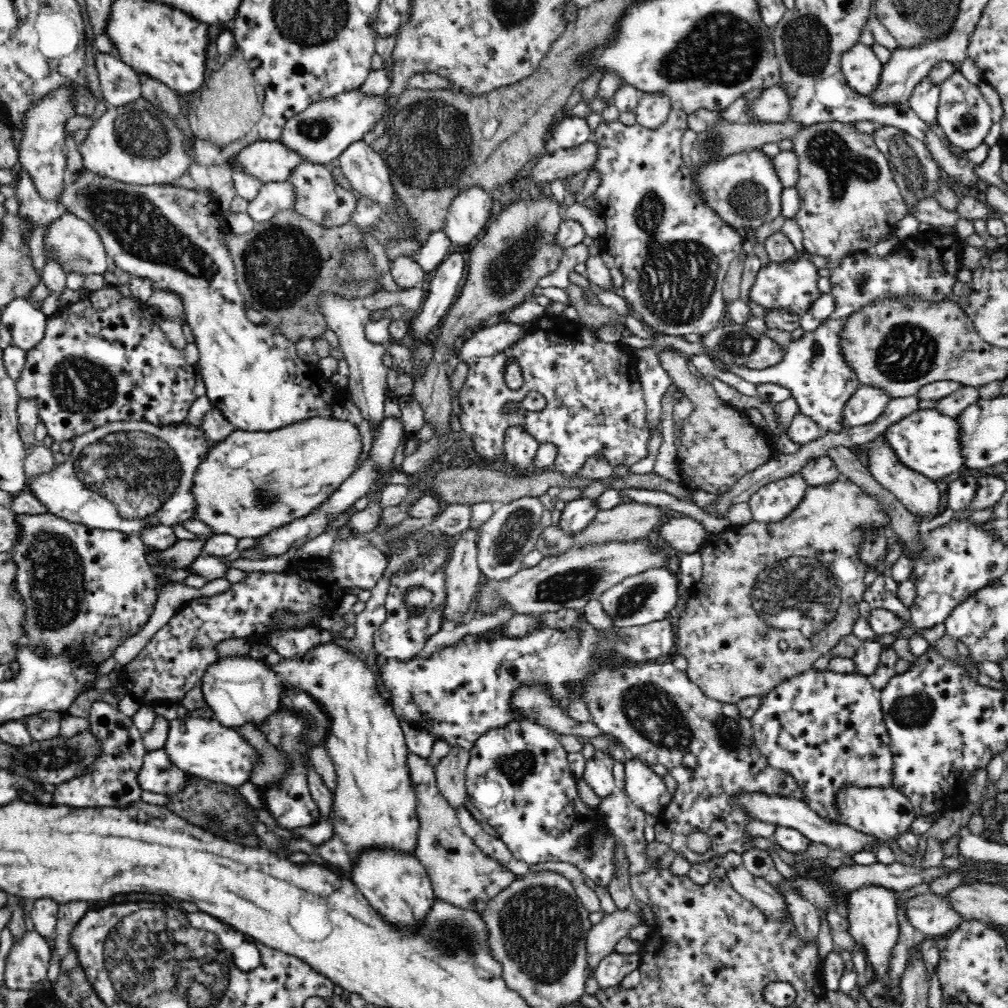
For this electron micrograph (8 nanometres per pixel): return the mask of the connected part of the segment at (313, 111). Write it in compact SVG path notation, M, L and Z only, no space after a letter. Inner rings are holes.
M348 91L311 104L306 110L292 116L282 126L281 134L276 140L303 161L326 165L334 158L339 158L341 152L352 142L363 138L383 113L387 114L382 97L364 97L356 91Z

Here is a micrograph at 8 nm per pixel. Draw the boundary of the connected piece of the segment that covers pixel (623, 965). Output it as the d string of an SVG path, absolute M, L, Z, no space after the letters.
M615 951L597 964L594 979L602 988L621 984L625 976L639 969L640 963L638 955L624 955Z

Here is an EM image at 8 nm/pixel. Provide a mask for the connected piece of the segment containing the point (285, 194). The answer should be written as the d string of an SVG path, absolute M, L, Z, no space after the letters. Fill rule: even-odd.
M286 181L263 183L256 198L246 203L245 212L256 223L266 222L274 216L276 210L290 208L292 200L294 195L290 183Z

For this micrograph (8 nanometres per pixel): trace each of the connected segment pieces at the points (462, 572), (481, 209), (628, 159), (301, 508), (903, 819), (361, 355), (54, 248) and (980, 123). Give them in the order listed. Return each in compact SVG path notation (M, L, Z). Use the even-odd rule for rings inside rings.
M480 528L466 530L454 545L447 569L446 592L448 592L448 610L445 618L452 621L466 611L473 596L476 582L482 577L479 567L478 540L482 536Z
M478 187L461 192L450 207L443 231L454 246L468 245L488 222L491 212L491 197Z
M673 108L670 111L670 116L666 124L662 124L659 128L650 129L644 126L626 127L619 122L606 122L602 121L596 130L592 132L592 139L597 140L601 144L600 158L595 164L594 168L598 168L603 172L603 183L597 190L599 198L600 211L607 227L605 234L601 237L602 250L611 254L615 260L618 269L622 271L625 276L625 283L623 284L623 298L629 303L633 313L639 315L642 322L650 326L653 332L657 335L664 336L684 336L690 333L695 335L703 335L708 331L716 328L722 324L722 318L725 316L725 293L724 284L725 278L728 273L730 264L737 258L743 251L742 242L745 238L734 230L730 225L722 222L714 211L706 208L703 202L700 202L698 195L692 188L690 183L690 170L684 165L682 153L680 152L680 142L686 130L689 129L688 125L689 115L680 108Z
M333 415L306 416L270 430L236 429L209 450L205 462L198 468L194 478L194 495L198 497L197 518L208 523L218 535L258 539L273 529L308 516L326 503L358 470L362 454L364 442L360 428L350 420L339 420Z
M846 784L834 790L834 818L840 822L861 830L866 834L875 834L883 840L892 839L898 832L909 830L915 820L914 809L909 800L894 787L878 786L877 784L858 785Z
M421 287L409 288L408 291L395 293L382 289L368 297L360 300L344 300L340 297L326 295L321 302L321 309L326 315L326 320L331 330L338 337L339 346L343 351L345 360L348 363L349 375L345 378L348 394L355 401L355 404L361 409L364 417L370 417L374 422L384 418L387 410L384 406L385 394L388 391L386 382L386 366L382 358L387 353L388 346L394 343L392 339L384 342L372 342L366 336L365 326L369 321L369 315L373 310L390 308L393 304L403 303L411 312L416 312L424 301L426 293Z
M66 212L46 228L44 256L47 258L46 264L51 262L55 266L60 266L66 276L70 272L85 277L100 275L107 272L109 265L107 252L102 245L102 241L100 241L100 237L98 237L98 233L86 221Z
M954 73L939 86L938 121L940 128L946 133L948 139L965 152L984 143L993 124L991 118L991 105L982 96L979 85L970 83L962 73Z

